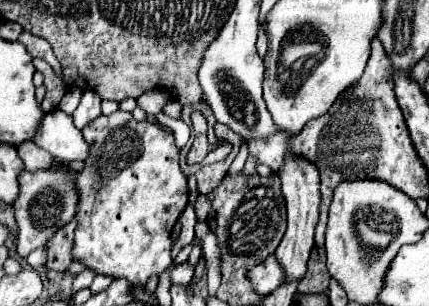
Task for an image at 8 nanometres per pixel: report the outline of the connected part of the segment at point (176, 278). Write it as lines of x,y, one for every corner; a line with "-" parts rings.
183,263
175,266
170,272
170,280
172,284
187,285
194,275
194,267
189,263

